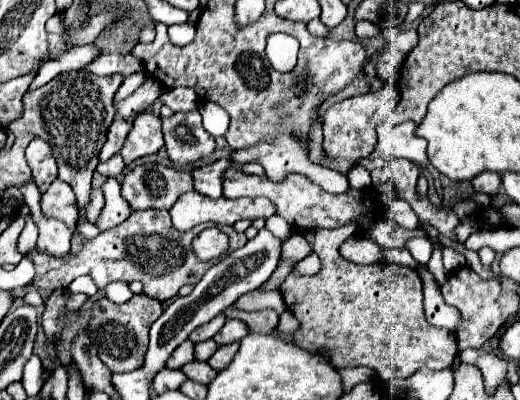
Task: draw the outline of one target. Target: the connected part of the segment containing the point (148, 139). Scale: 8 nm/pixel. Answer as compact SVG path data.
M142 112L136 116L134 126L132 126L120 154L126 164L132 164L134 160L138 160L142 156L156 154L162 146L164 146L164 140L162 140L160 118L150 112Z

